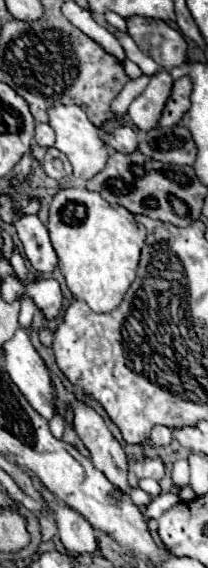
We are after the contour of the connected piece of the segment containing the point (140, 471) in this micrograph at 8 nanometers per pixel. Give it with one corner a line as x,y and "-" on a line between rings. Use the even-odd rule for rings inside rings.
143,457
143,459
137,459
133,463
129,463
129,487
139,487
139,481
143,477
151,477
155,481
161,481
165,475
165,465
159,457
155,459
149,459
149,457

